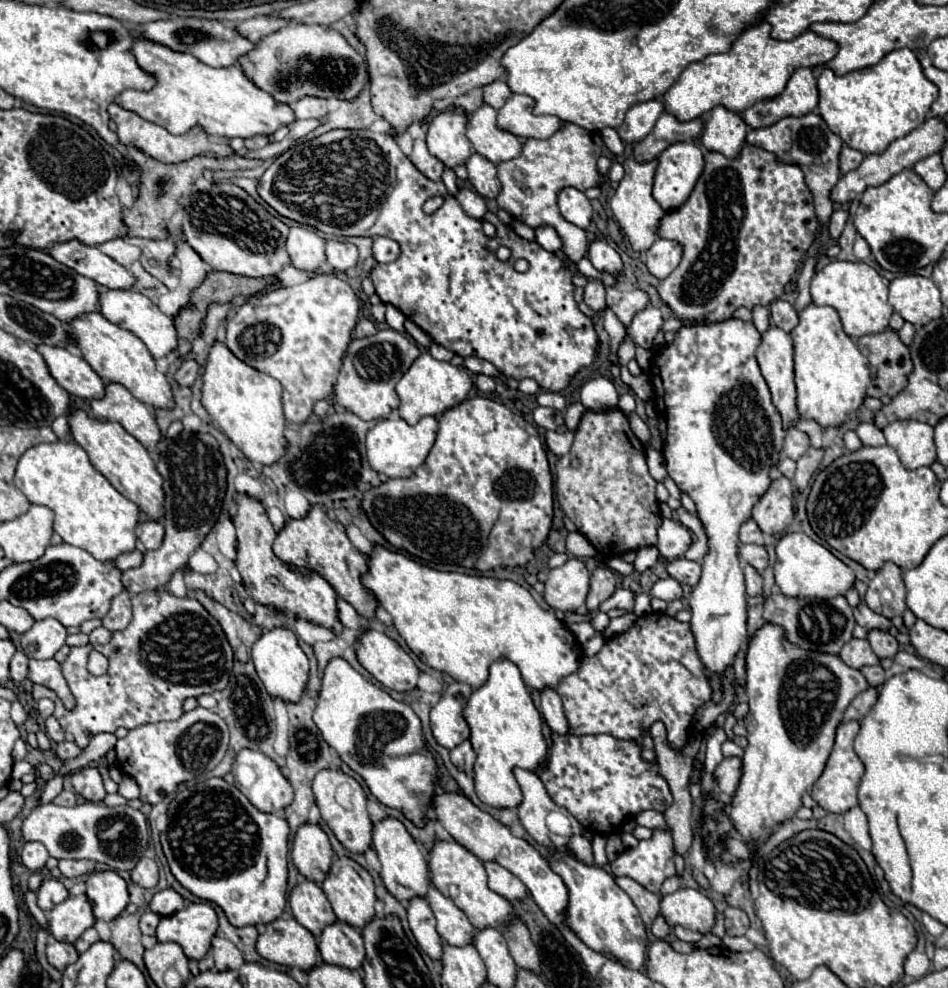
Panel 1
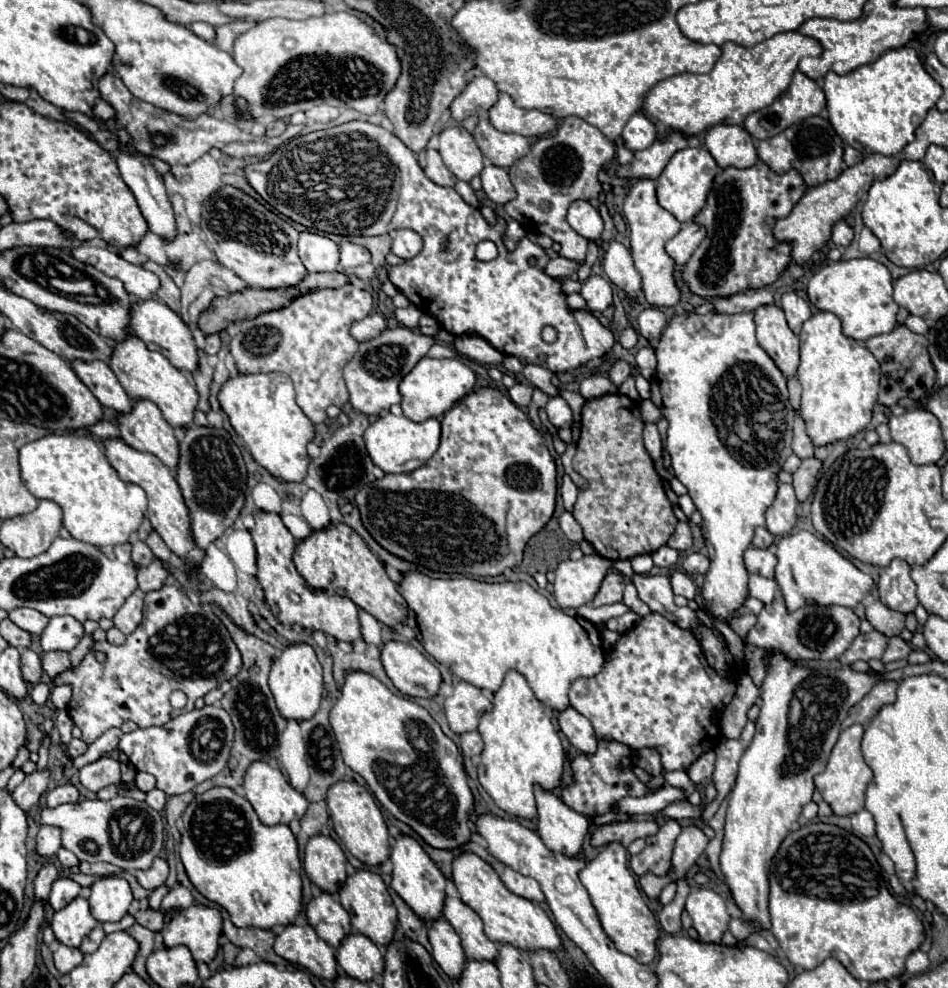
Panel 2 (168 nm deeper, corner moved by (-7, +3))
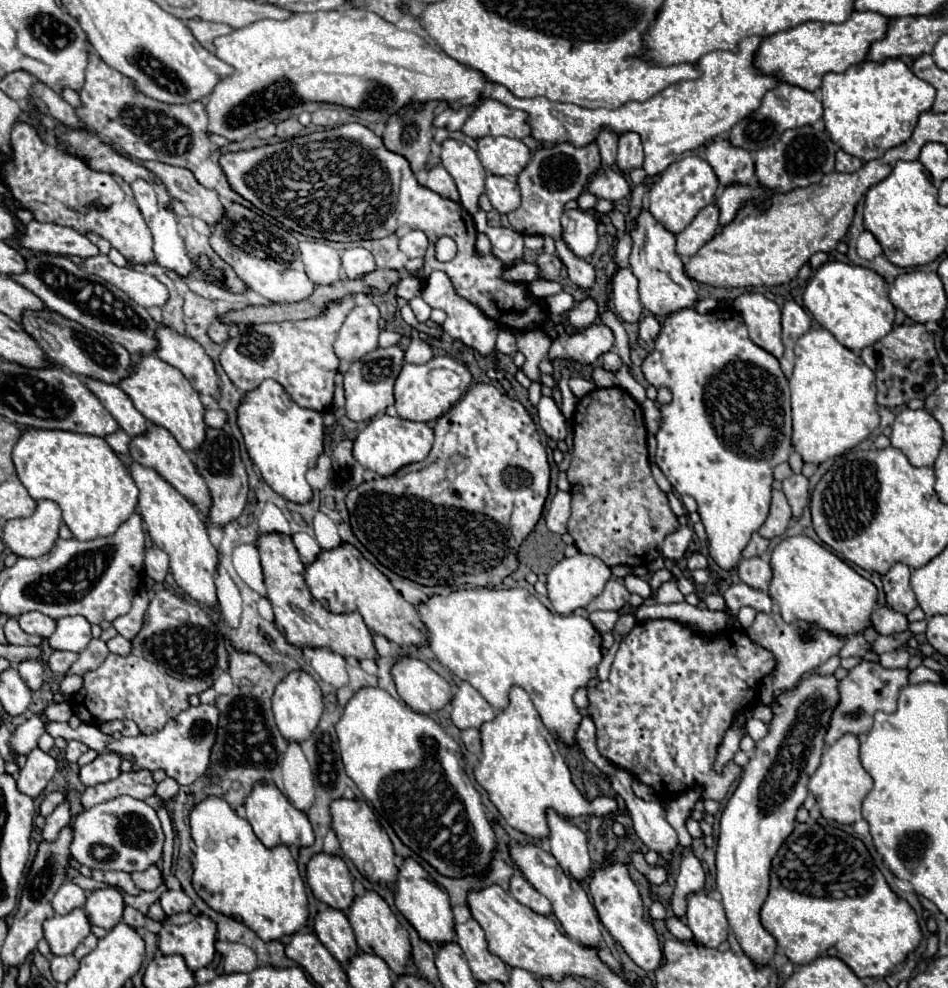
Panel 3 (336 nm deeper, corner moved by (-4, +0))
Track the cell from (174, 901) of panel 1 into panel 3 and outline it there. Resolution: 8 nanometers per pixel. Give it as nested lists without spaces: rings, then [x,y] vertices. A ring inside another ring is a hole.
[[[166,890],[160,896],[160,904],[166,912],[166,916],[170,914],[180,914],[180,912],[188,912],[192,906],[192,900],[182,892],[182,890]]]

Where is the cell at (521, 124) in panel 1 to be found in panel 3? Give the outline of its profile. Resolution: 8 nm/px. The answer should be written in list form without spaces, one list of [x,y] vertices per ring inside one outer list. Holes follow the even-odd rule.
[[[486,98],[474,114],[462,126],[462,132],[472,138],[482,136],[510,136],[510,138],[526,138],[530,136],[528,114],[522,110],[508,108],[506,104]]]

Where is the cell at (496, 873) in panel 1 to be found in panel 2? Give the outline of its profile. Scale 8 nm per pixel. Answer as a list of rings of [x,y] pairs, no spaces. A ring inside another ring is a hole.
[[[505,867],[505,869],[503,869],[501,881],[505,883],[505,887],[507,887],[511,893],[515,893],[515,895],[519,895],[519,897],[525,897],[525,899],[535,901],[535,903],[545,901],[545,895],[543,895],[539,883],[537,883],[535,879],[531,879],[531,877],[525,877],[525,875],[513,871],[511,867]]]

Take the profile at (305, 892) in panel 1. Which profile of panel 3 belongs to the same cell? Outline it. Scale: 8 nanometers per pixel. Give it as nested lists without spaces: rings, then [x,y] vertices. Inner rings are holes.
[[[326,908],[318,912],[314,918],[314,932],[340,964],[346,964],[354,954],[358,954],[354,930],[342,910]]]

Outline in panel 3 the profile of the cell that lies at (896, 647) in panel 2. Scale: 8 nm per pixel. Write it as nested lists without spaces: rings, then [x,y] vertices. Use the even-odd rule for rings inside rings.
[[[898,648],[880,656],[880,664],[884,668],[906,668],[908,660],[910,660],[910,654],[906,652],[906,648]]]

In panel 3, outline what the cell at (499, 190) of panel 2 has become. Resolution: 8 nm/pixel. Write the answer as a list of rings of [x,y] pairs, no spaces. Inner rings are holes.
[[[486,176],[486,196],[500,214],[508,214],[520,206],[520,190],[512,178],[506,176]]]

